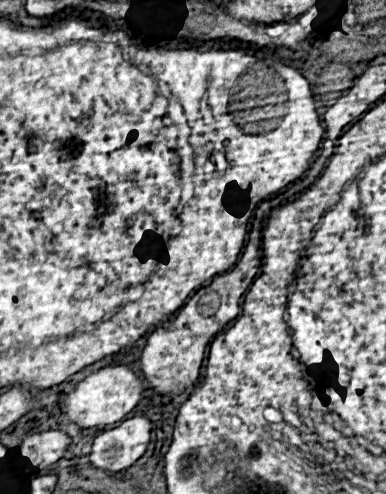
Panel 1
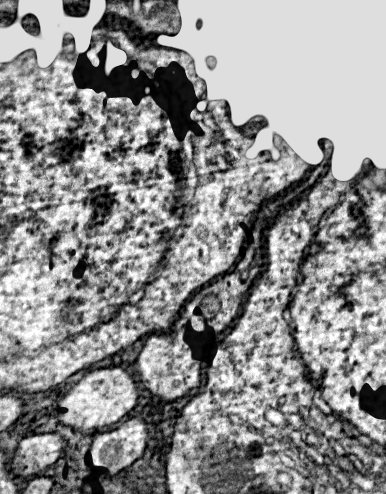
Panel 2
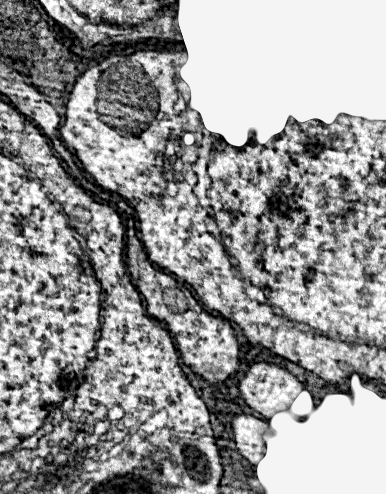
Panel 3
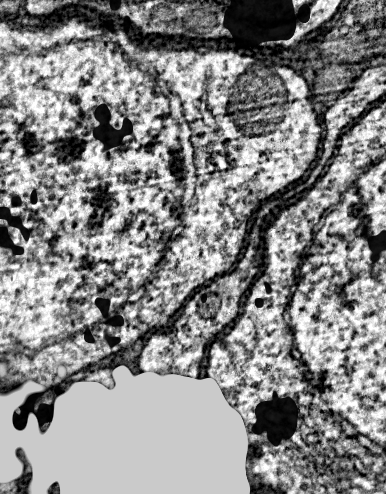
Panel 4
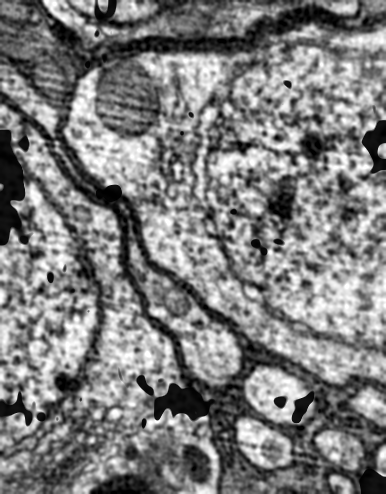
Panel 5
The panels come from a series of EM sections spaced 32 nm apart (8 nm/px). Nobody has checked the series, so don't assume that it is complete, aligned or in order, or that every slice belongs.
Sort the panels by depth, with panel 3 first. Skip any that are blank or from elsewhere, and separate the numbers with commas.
3, 5, 1, 4, 2

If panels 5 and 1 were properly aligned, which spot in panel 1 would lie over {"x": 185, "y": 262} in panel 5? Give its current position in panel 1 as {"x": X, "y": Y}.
{"x": 200, "y": 262}

